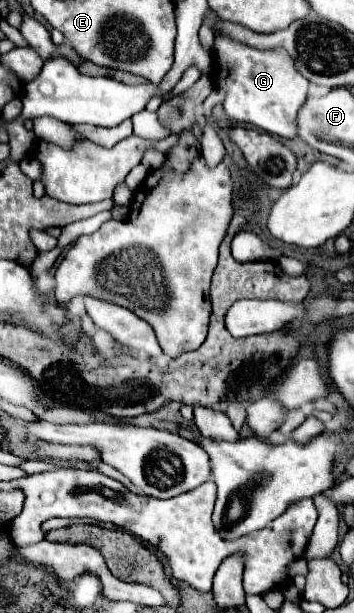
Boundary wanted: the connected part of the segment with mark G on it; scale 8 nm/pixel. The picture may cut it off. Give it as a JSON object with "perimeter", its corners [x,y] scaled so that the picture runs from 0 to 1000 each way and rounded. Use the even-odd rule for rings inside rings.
{"perimeter":[[[621,49],[605,52],[605,114],[599,134],[621,147],[638,150],[633,179],[655,199],[701,199],[729,206],[734,212],[797,222],[831,225],[836,222],[836,186],[842,176],[859,170],[870,153],[870,131],[836,114],[831,98],[814,91],[808,82],[729,82],[695,75],[684,69],[633,59]]]}

